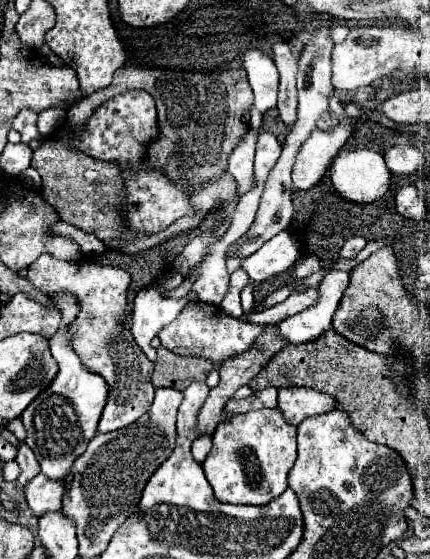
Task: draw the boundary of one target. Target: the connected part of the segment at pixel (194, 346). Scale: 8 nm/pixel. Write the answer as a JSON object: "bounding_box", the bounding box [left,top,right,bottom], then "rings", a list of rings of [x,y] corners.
{"bounding_box":[158,302,266,364],"rings":[[[190,302],[172,324],[158,332],[158,338],[162,340],[164,348],[178,356],[196,356],[210,360],[212,364],[222,364],[224,360],[246,352],[262,330],[266,330],[266,324],[250,324],[244,318],[232,318],[214,304]]]}

